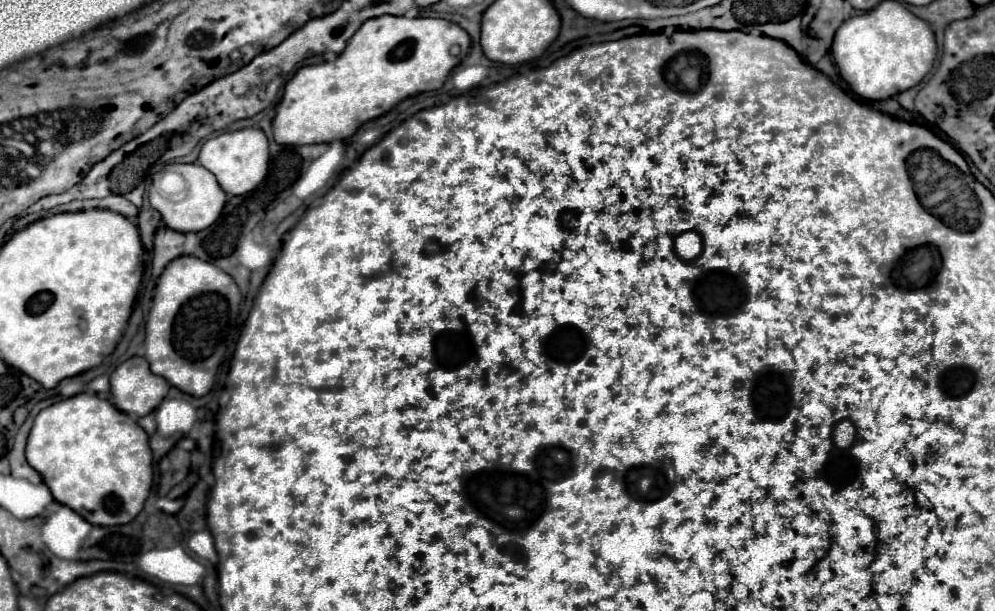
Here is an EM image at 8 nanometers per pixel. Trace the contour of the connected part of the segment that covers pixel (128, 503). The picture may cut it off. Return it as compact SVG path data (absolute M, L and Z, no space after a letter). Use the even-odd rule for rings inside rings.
M89 393L73 395L43 409L33 421L25 457L41 473L53 497L93 525L133 521L153 483L147 433L113 403Z

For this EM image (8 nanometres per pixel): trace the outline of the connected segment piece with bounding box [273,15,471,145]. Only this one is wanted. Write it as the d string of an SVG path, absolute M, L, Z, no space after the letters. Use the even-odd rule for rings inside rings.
M373 17L361 25L335 61L303 66L287 81L273 119L273 137L279 145L347 139L363 123L391 111L405 97L441 89L451 69L469 53L469 47L469 33L449 19ZM453 45L459 45L457 55L451 53Z

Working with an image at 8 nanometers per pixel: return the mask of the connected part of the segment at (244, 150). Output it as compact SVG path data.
M257 127L221 133L209 141L205 141L197 163L203 165L205 169L209 169L217 177L219 185L223 187L223 191L227 195L245 195L245 193L253 191L267 175L269 143L267 143L263 129L257 129Z

